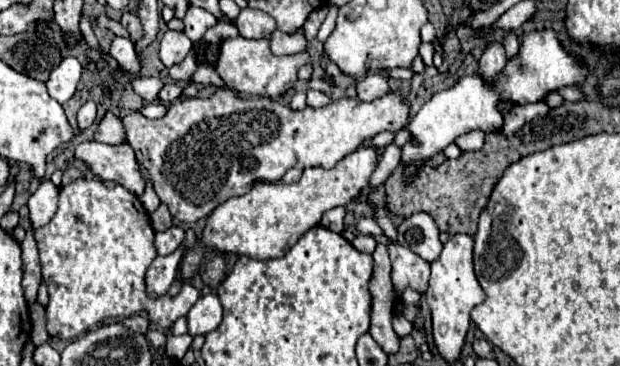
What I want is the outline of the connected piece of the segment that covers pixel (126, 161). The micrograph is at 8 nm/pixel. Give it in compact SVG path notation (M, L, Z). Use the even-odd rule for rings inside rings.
M80 143L74 157L86 163L86 167L102 181L120 183L124 189L140 197L146 187L146 177L142 175L140 163L136 161L130 143L104 145L104 143Z

